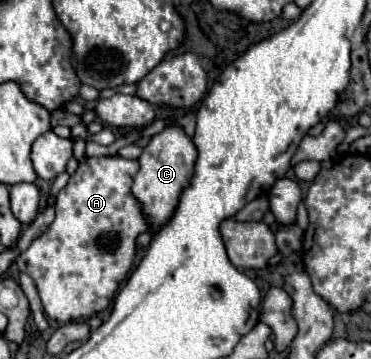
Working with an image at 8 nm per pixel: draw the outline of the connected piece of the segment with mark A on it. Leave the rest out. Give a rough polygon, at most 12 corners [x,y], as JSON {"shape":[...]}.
{"shape":[[87,158],[17,258],[49,318],[107,310],[149,228],[137,160]]}

